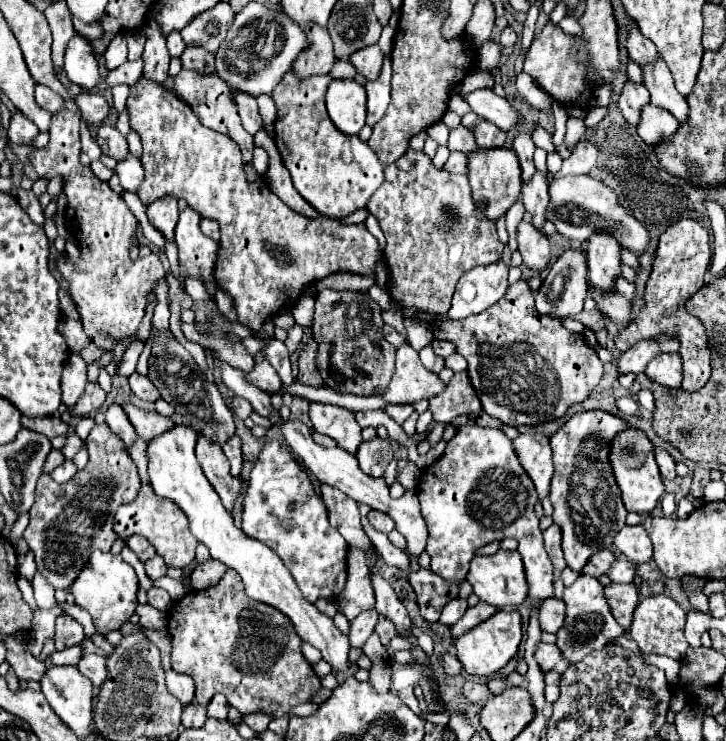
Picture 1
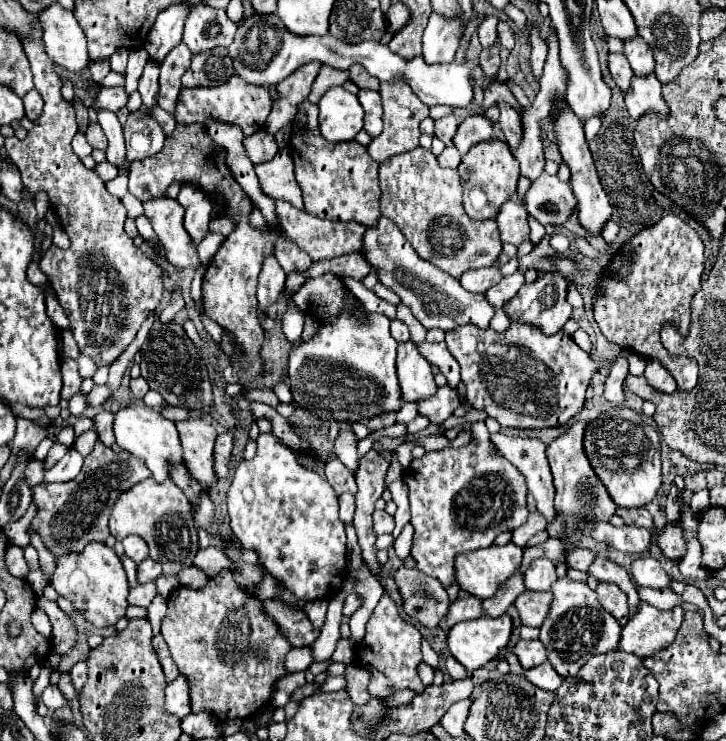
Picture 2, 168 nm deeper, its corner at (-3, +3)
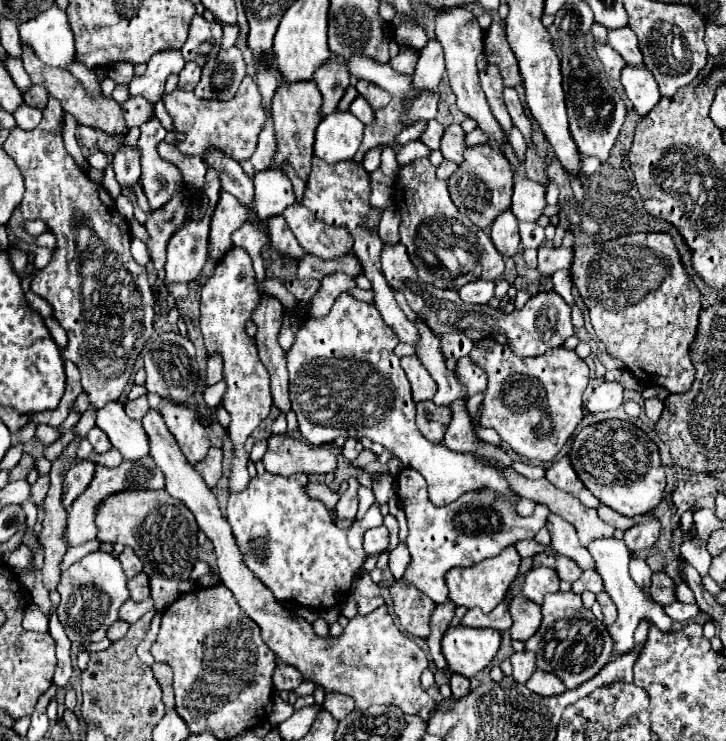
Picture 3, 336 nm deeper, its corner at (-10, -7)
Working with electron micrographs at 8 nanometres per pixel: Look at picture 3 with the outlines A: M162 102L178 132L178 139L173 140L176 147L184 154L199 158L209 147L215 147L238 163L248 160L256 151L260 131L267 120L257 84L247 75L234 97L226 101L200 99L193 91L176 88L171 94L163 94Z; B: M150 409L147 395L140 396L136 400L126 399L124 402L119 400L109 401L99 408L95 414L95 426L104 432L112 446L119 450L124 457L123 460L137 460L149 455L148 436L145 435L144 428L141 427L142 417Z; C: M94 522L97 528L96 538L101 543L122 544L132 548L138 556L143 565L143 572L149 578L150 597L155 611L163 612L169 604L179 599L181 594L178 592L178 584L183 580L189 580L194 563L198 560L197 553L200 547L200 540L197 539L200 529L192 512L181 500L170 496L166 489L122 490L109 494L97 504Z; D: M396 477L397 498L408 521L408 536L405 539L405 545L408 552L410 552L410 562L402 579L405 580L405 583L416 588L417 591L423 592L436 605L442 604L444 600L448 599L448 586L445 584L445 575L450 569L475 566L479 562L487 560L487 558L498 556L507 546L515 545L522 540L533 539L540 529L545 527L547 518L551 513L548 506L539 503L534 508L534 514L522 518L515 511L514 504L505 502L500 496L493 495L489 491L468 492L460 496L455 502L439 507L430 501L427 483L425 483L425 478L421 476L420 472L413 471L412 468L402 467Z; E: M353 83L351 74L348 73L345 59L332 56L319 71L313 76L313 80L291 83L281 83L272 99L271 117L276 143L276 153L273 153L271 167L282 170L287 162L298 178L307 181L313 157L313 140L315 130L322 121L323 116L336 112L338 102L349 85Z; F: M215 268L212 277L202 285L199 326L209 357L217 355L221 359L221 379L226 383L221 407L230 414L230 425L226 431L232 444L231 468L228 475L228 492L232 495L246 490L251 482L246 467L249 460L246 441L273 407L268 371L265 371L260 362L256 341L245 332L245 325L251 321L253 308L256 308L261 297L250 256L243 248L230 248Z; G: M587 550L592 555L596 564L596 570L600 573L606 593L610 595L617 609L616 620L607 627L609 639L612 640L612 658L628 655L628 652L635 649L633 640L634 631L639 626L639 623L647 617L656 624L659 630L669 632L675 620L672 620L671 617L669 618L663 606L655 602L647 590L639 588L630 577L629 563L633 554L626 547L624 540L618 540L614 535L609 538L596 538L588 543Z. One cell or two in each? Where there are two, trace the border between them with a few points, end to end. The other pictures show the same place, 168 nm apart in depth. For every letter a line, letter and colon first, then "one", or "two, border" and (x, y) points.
A: one
B: two, border (123, 402), (122, 407), (125, 413), (131, 419), (140, 421)
C: one
D: one
E: two, border (314, 80), (322, 97), (320, 111), (323, 115)
F: one
G: one

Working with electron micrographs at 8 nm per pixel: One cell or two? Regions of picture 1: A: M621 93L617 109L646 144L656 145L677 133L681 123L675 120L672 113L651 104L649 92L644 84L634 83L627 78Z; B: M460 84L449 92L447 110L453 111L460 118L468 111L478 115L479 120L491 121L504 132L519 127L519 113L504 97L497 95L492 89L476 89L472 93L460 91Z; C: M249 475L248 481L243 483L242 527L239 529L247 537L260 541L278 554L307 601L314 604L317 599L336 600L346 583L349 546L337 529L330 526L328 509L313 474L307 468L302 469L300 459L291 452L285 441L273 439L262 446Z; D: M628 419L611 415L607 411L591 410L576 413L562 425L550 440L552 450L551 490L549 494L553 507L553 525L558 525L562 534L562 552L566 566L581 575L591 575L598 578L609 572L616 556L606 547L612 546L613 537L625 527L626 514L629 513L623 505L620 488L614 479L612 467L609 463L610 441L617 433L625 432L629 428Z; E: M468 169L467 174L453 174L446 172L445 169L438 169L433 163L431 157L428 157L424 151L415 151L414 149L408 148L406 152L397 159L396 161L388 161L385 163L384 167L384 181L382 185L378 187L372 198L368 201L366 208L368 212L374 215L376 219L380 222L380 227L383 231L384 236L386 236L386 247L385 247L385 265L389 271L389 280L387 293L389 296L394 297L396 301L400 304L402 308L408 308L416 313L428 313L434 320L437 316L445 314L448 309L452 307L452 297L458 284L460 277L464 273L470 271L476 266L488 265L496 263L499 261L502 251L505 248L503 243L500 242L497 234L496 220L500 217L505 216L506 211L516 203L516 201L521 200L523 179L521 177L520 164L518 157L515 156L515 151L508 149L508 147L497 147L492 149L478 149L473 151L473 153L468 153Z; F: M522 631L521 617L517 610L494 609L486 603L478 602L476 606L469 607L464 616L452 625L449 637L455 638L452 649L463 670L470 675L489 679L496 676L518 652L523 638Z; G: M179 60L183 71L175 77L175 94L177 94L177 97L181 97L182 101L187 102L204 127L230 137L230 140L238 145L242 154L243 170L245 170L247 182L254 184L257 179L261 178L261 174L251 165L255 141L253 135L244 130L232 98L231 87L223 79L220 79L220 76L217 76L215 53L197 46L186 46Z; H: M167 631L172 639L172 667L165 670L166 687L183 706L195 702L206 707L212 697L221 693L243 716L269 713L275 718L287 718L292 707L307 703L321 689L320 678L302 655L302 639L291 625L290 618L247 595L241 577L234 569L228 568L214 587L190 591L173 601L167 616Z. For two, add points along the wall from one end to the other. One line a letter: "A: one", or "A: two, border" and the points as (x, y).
A: two, border (650, 104), (648, 103), (641, 110), (636, 128)
B: two, border (449, 98), (455, 95), (461, 96), (471, 109)
C: one
D: two, border (606, 548), (598, 550), (581, 567), (581, 573)
E: two, border (467, 174), (474, 206), (495, 222)
F: two, border (499, 610), (477, 624), (455, 638)
G: two, border (183, 70), (190, 69), (195, 70), (199, 74), (216, 75)
H: two, border (171, 668), (178, 672), (184, 672), (191, 678), (194, 683), (193, 701)

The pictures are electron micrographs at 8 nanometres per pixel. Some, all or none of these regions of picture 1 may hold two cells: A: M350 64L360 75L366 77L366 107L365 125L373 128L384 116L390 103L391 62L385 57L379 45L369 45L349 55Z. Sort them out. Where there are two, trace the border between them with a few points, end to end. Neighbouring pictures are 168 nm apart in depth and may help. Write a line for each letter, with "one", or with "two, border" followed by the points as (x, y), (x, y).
A: two, border (385, 57), (378, 75), (374, 80), (368, 81)

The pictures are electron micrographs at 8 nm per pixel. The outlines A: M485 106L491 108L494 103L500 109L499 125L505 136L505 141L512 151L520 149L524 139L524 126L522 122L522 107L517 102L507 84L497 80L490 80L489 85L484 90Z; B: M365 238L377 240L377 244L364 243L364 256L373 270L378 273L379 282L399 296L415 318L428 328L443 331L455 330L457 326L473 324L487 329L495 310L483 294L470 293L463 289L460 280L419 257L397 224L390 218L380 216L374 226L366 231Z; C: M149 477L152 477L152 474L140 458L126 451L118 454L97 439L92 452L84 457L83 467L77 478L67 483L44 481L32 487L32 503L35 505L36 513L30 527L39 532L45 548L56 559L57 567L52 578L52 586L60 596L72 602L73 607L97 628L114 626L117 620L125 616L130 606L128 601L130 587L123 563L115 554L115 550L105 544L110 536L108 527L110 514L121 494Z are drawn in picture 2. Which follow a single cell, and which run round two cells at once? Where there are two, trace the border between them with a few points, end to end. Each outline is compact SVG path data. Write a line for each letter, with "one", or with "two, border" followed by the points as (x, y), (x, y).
A: two, border (497, 103), (500, 100), (507, 102), (520, 115)
B: one
C: two, border (104, 543), (91, 541), (82, 550), (68, 553), (56, 559)

